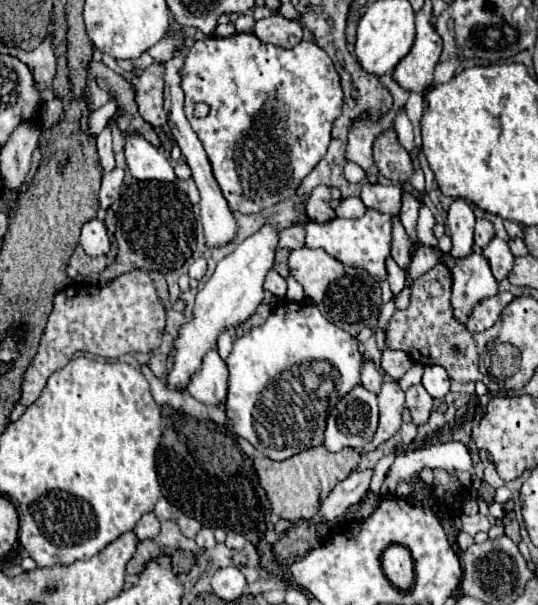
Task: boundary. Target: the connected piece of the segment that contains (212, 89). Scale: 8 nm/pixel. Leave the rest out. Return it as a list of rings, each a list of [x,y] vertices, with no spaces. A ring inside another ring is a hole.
[[[234,34],[228,38],[208,38],[194,42],[186,54],[182,70],[182,88],[186,94],[184,112],[200,138],[214,178],[232,210],[242,214],[256,214],[290,198],[300,182],[324,158],[330,142],[334,120],[342,110],[340,76],[332,60],[314,42],[302,40],[294,48],[280,48],[258,40],[256,34]],[[206,102],[210,112],[206,118],[194,118],[194,106]]]

